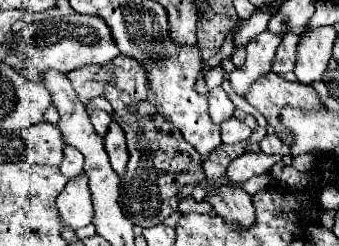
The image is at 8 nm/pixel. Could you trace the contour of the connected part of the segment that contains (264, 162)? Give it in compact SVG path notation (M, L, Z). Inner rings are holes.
M258 151L258 153L244 153L236 161L232 161L232 165L228 167L226 175L234 183L244 183L250 177L268 173L276 161L280 161L278 155L266 155L262 151Z

